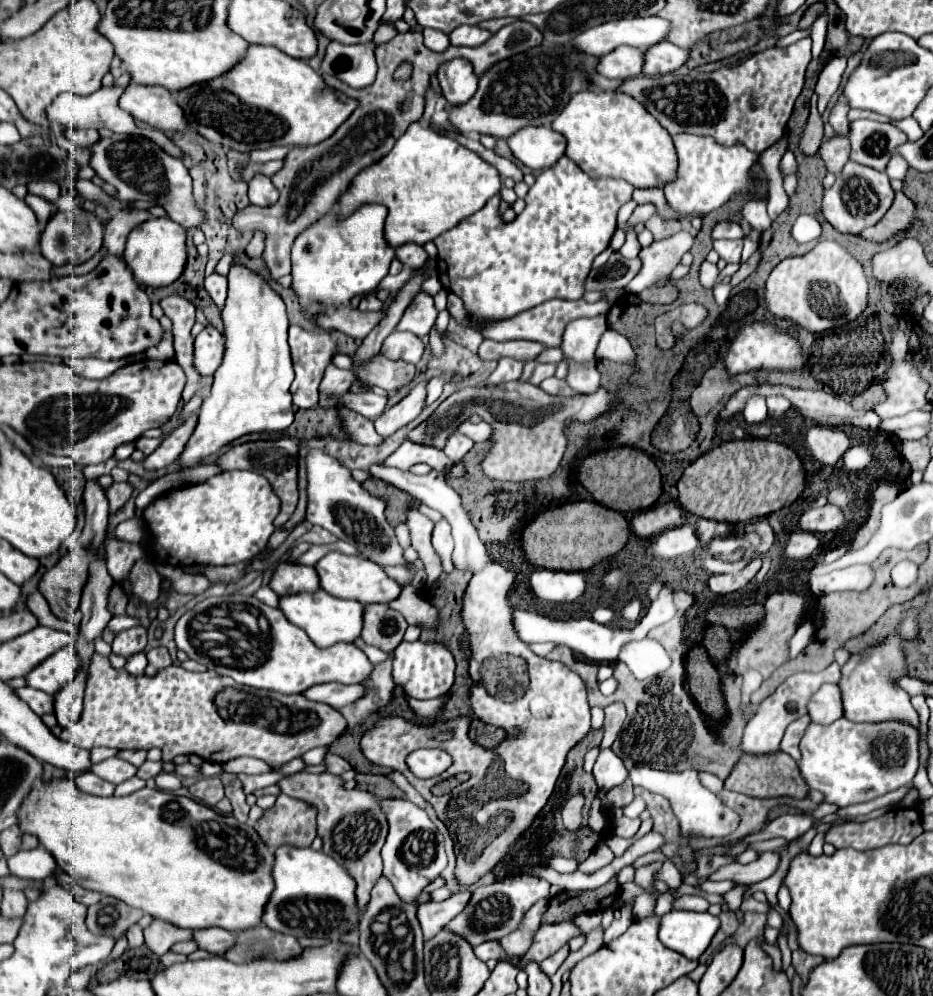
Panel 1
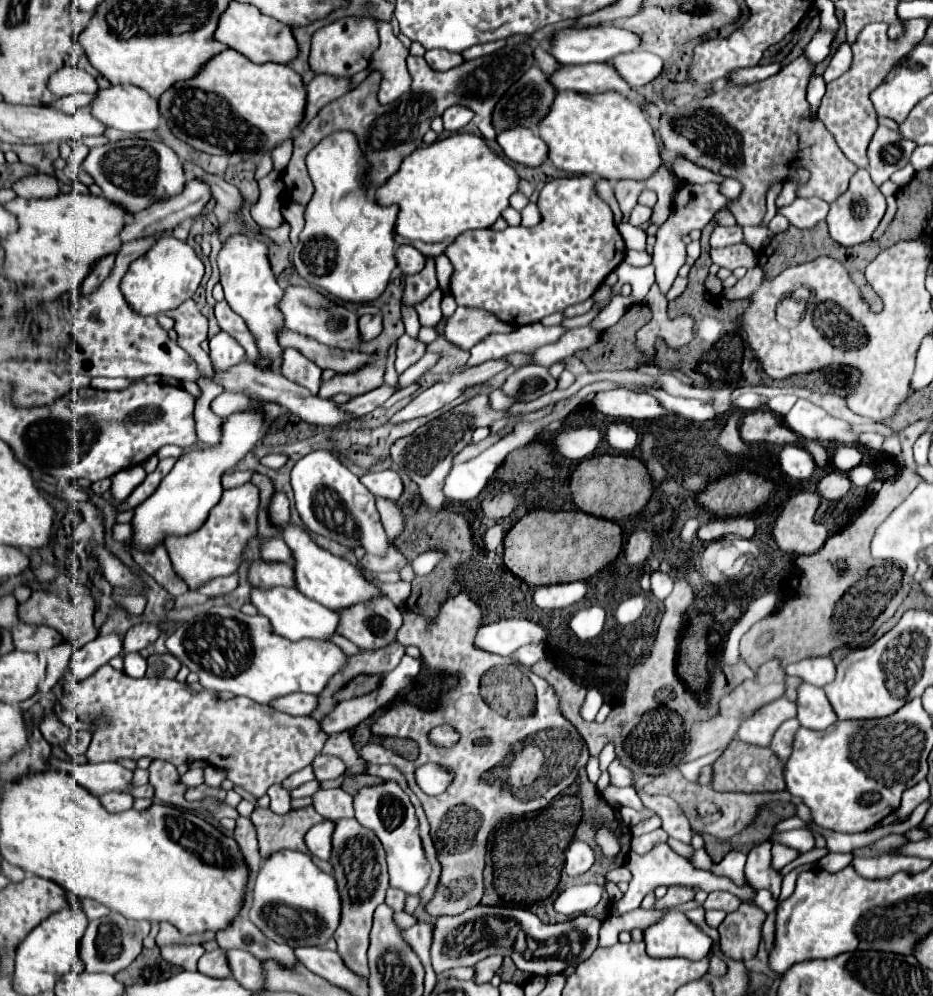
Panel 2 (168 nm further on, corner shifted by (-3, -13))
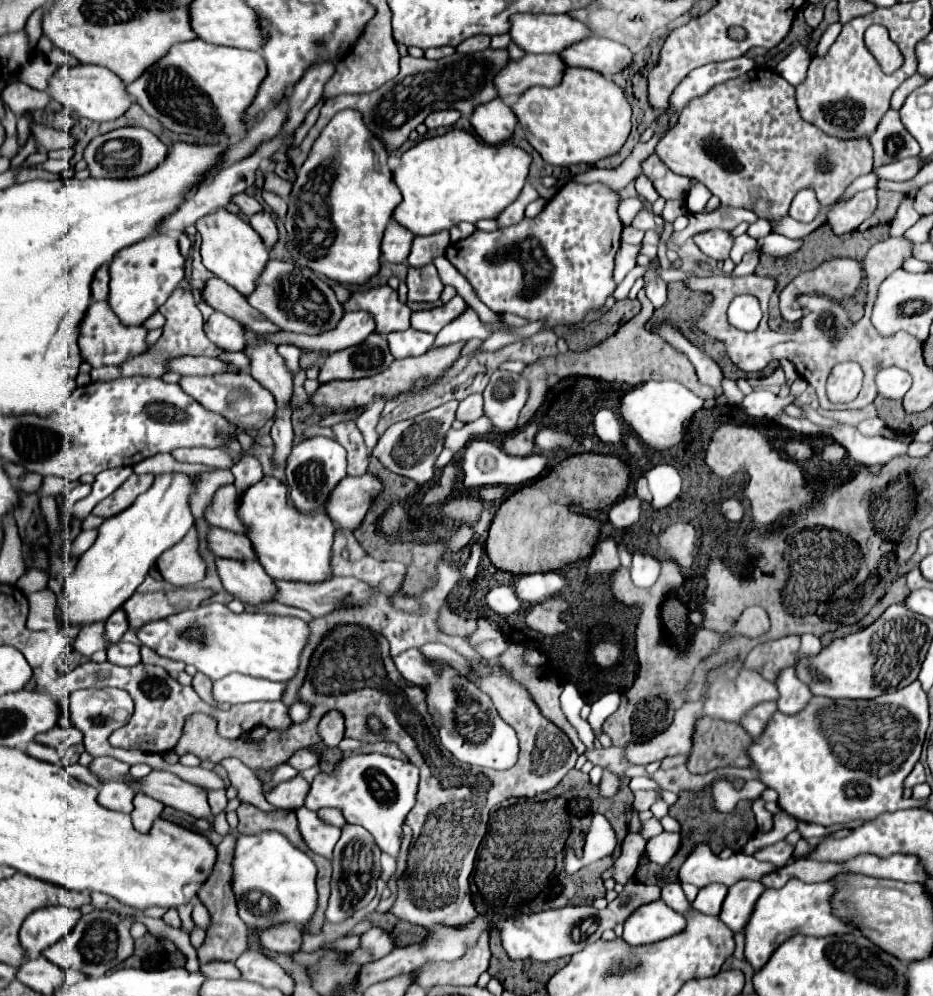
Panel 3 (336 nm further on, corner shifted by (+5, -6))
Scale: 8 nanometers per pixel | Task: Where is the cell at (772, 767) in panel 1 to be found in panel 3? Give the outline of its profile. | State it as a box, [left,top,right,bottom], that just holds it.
[687,716,753,774]

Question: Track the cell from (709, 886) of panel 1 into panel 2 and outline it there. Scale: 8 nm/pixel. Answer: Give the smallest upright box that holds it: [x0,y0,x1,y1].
[771,843,799,869]

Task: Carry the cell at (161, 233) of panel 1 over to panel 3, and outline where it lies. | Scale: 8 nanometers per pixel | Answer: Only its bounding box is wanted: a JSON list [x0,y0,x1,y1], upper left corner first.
[109,234,185,326]

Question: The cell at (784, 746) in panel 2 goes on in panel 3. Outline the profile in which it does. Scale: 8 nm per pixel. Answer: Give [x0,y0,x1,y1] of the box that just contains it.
[743,702,777,738]

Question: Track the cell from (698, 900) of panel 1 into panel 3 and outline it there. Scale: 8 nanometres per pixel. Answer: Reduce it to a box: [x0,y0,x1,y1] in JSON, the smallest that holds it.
[693,884,727,916]

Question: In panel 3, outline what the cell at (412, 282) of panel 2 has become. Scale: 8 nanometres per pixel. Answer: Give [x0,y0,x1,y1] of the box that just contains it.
[407,232,449,268]

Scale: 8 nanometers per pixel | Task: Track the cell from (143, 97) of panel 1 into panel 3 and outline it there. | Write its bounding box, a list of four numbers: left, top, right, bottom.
[47,64,133,122]

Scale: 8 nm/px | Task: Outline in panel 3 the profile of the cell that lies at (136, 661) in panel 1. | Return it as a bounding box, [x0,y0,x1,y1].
[107,642,141,666]

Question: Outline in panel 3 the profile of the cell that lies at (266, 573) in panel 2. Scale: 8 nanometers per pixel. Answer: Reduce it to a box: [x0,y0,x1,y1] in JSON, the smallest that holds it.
[209,528,257,560]

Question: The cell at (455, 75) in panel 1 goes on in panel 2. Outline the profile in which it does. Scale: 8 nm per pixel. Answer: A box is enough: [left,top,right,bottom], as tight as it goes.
[443,107,473,131]

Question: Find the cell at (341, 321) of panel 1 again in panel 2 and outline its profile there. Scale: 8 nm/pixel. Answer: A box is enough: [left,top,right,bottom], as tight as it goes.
[279,285,359,349]

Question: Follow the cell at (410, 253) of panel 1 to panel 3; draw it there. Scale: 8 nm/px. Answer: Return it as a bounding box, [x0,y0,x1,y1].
[381,220,413,264]

